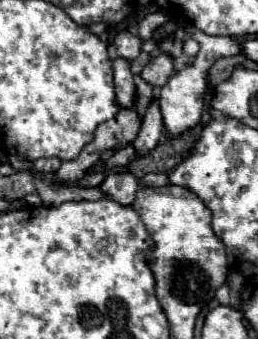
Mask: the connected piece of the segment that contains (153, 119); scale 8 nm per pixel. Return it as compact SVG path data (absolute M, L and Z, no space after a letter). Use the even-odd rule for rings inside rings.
M154 99L152 105L148 107L144 119L142 119L140 133L138 133L136 141L132 143L138 157L148 155L158 145L162 129L164 129L164 123L162 123L162 115L160 115L160 109L158 109L158 99Z

